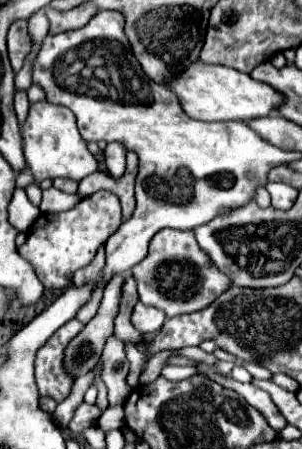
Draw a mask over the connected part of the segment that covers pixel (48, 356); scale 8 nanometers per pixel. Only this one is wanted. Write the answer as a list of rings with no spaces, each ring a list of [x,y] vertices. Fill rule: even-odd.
[[[71,319],[51,335],[51,339],[37,351],[35,357],[35,379],[41,395],[55,397],[55,401],[63,401],[73,385],[73,377],[69,377],[63,369],[63,349],[67,341],[75,337],[83,329],[83,323]]]

